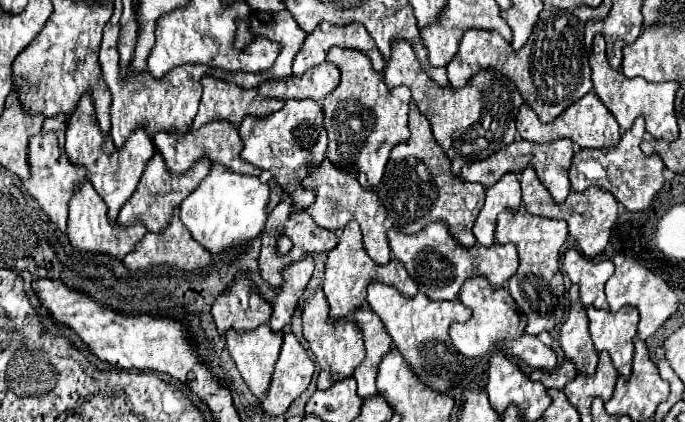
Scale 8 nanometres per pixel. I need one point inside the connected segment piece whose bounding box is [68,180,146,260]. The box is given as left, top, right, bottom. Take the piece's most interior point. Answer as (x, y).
(89, 231)

